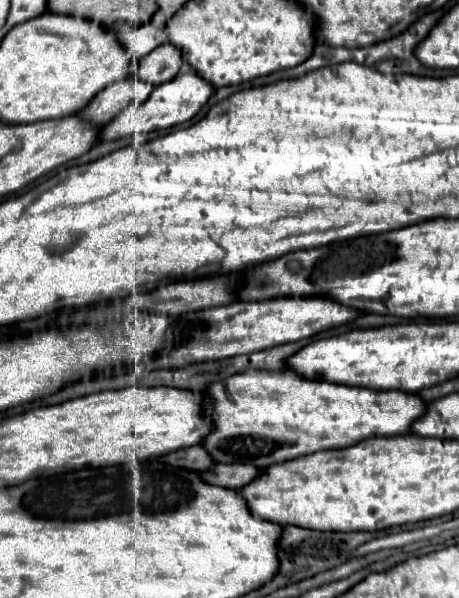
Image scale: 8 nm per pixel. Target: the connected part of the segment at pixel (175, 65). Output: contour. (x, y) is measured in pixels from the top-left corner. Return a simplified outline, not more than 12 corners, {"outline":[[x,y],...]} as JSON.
{"outline":[[161,44],[135,64],[157,86],[183,70],[181,52]]}

